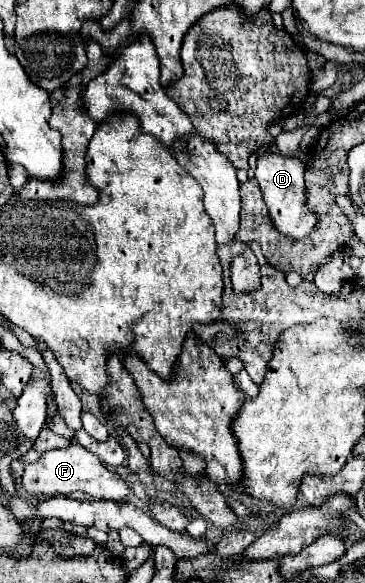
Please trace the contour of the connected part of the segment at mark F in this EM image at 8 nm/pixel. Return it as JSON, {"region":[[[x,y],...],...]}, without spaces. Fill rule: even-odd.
{"region":[[[71,441],[69,447],[65,449],[53,449],[45,451],[35,463],[25,467],[23,473],[23,489],[31,495],[71,495],[75,491],[83,491],[87,495],[101,495],[103,499],[111,501],[125,501],[125,495],[129,493],[129,487],[125,481],[111,469],[107,469],[93,453],[83,449],[79,443]]]}

